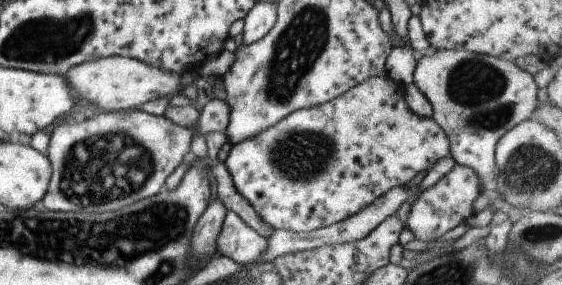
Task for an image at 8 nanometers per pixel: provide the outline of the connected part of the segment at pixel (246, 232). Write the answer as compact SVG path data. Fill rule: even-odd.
M229 210L216 239L216 251L241 265L257 262L268 249L268 239L246 225L237 213Z

